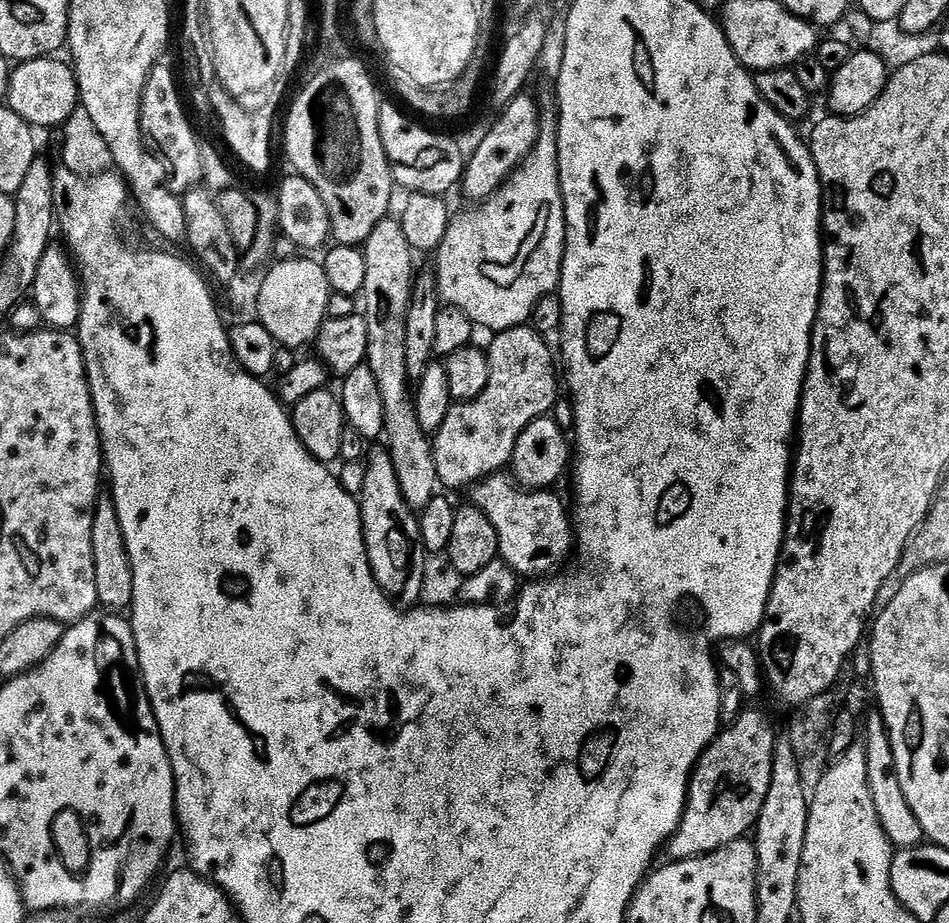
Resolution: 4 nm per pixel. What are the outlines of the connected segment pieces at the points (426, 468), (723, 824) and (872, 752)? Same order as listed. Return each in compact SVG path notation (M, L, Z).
M385 218L378 222L370 238L362 245L366 264L365 286L362 291L362 315L368 331L366 363L370 370L374 370L374 379L378 381L378 390L382 393L383 437L388 442L386 450L394 462L403 497L413 511L419 512L437 495L440 483L432 457L431 439L418 422L414 388L406 366L406 316L410 310L414 285L414 251L403 233L401 221L392 219Z
M744 710L725 727L712 744L700 755L688 786L688 805L680 820L676 835L668 841L666 852L672 860L690 860L694 856L704 856L718 850L730 842L747 837L756 827L756 819L762 810L762 802L770 790L772 777L772 757L778 736L772 733L772 724L760 712Z
M874 710L866 718L866 722L864 720L862 724L862 743L866 750L866 782L870 782L870 798L874 798L878 822L893 849L919 848L925 843L926 837L918 818L914 818L914 810L910 810L910 802L906 802L906 794L902 794L894 762L894 746L890 742L884 716L878 710Z

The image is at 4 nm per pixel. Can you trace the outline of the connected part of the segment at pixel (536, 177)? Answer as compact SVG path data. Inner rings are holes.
M545 123L540 129L532 153L521 162L512 177L487 200L477 203L473 212L451 217L445 238L435 253L436 291L445 305L462 310L477 325L489 328L489 333L505 332L511 328L527 325L532 311L540 304L543 296L557 291L560 286L560 271L564 261L564 199L560 189L558 170L558 146L556 145L556 124ZM535 228L548 228L548 240L536 248L532 240L524 235Z

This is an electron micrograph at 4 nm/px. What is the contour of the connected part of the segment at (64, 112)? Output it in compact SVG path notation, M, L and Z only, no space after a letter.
M41 58L39 60L30 60L24 63L17 63L11 69L11 76L8 82L8 94L6 99L7 107L24 119L33 129L56 128L59 129L65 125L69 118L74 114L76 108L81 107L79 96L79 84L76 81L76 74L73 72L71 63L58 60L60 58Z

